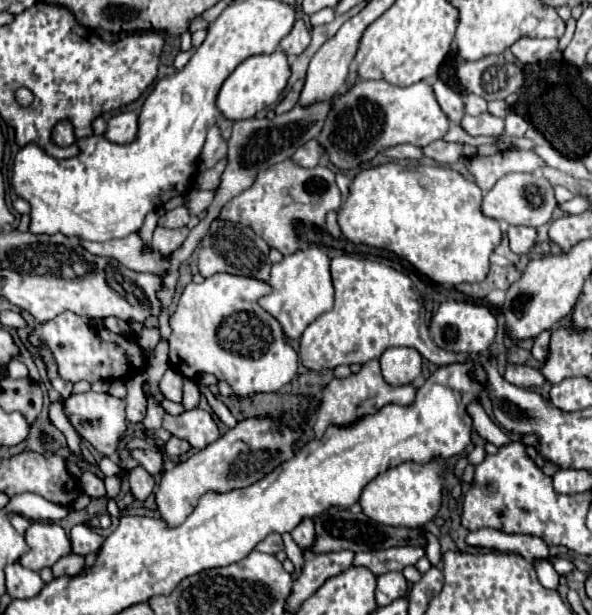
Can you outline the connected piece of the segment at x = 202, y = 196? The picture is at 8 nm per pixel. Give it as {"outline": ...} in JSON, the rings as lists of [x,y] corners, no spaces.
{"outline":[[[191,190],[189,192],[189,198],[187,198],[187,206],[191,210],[191,214],[199,216],[201,212],[207,210],[207,206],[213,202],[213,196],[215,196],[215,190]]]}

